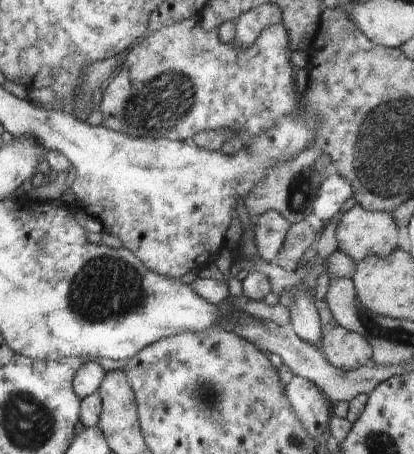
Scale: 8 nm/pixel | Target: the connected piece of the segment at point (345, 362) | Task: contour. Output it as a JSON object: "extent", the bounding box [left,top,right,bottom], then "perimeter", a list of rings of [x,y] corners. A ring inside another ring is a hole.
{"extent":[320,306,373,371],"perimeter":[[[324,306],[320,310],[320,318],[322,318],[322,346],[330,364],[336,368],[349,371],[372,360],[373,347],[360,333],[350,332],[341,324],[330,316],[328,308]],[[326,318],[326,320],[324,320]]]}

